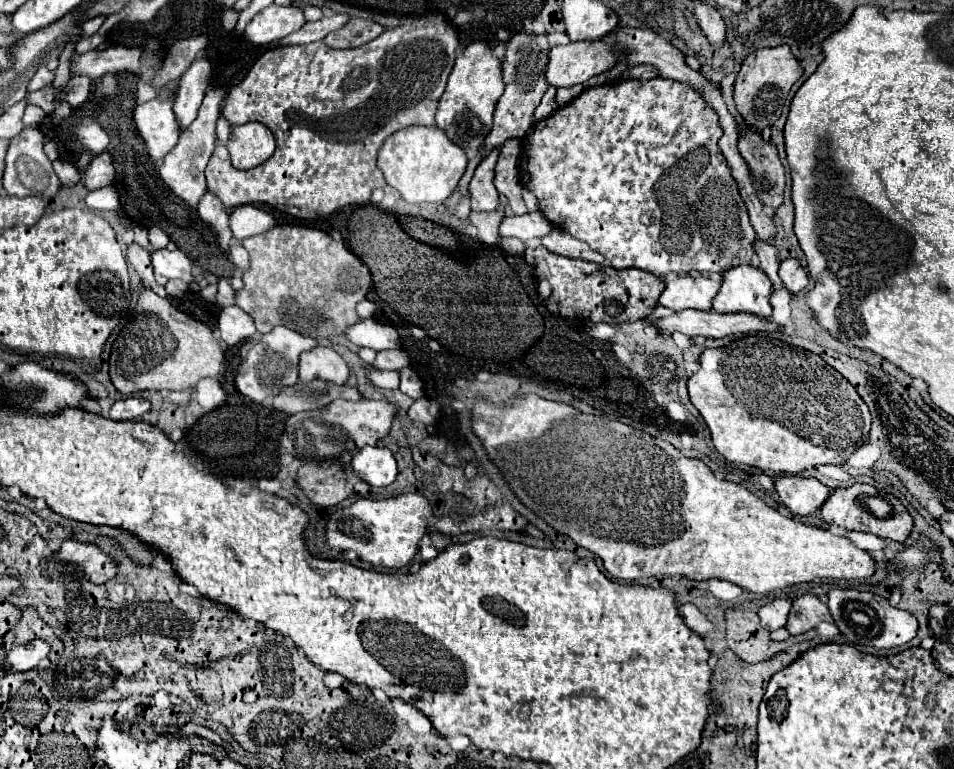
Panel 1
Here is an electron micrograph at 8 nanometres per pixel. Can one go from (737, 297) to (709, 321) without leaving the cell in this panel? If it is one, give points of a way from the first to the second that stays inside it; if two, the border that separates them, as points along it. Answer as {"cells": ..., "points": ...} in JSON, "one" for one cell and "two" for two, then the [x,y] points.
{"cells":"two","points":[[712,309],[714,309],[717,313],[720,314],[746,313],[754,316],[759,316],[760,318],[766,320],[771,319]]}

